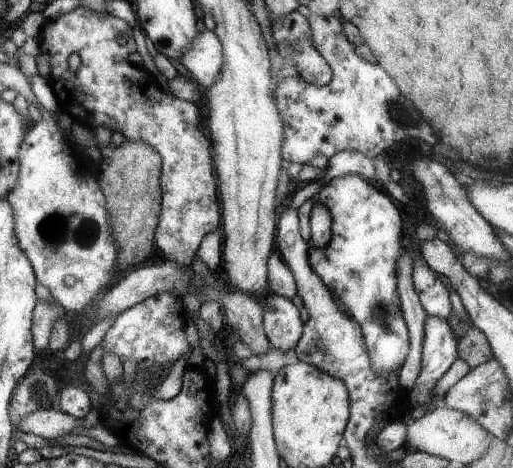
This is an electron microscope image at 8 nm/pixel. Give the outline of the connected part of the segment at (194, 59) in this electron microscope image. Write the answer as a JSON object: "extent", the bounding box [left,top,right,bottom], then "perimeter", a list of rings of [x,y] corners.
{"extent":[181,30,225,88],"perimeter":[[[204,30],[197,40],[191,42],[189,50],[183,52],[181,66],[185,67],[190,78],[208,88],[217,82],[224,60],[225,51],[219,37],[214,31]]]}

